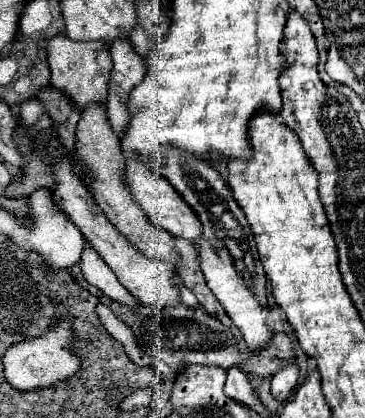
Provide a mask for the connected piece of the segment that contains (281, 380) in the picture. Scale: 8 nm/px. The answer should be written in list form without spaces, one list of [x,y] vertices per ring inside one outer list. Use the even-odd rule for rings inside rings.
[[[285,366],[283,370],[279,370],[273,376],[273,380],[271,380],[271,394],[279,402],[285,402],[297,386],[299,386],[299,368],[297,366]]]

